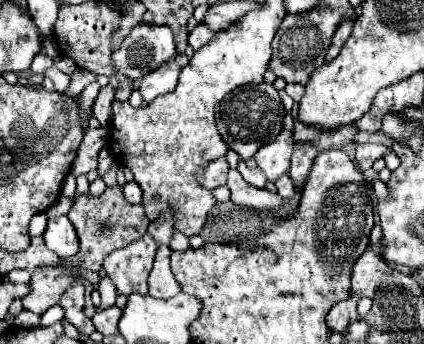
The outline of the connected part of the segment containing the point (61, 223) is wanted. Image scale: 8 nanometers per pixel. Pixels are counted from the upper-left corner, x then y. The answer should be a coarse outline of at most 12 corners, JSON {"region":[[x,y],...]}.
{"region":[[66,216],[48,220],[46,246],[60,258],[78,252],[78,236]]}

